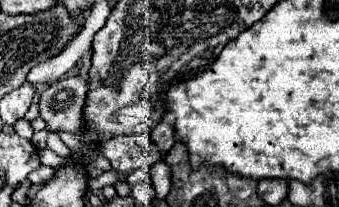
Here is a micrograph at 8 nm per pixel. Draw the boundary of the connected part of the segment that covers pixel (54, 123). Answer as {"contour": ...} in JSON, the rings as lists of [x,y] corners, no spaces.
{"contour":[[[65,76],[53,82],[39,100],[41,118],[47,122],[47,130],[67,130],[75,136],[81,136],[85,94],[87,84],[81,76]]]}

